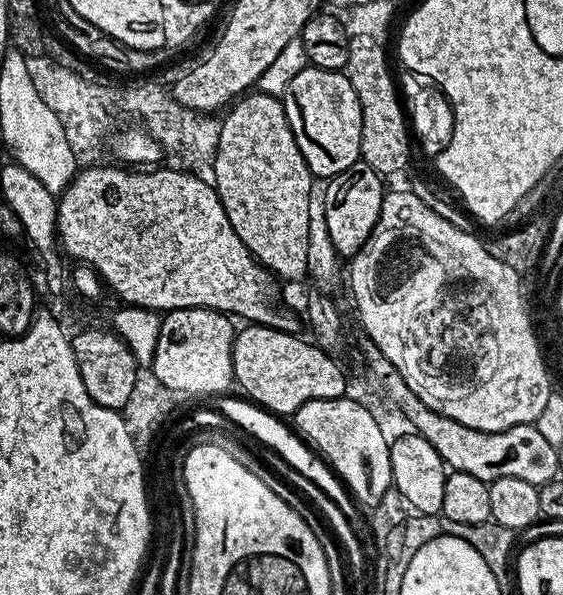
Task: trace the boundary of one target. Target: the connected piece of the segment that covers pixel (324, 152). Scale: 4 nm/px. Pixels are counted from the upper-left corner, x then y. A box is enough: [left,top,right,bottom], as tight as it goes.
[284,67,361,179]

